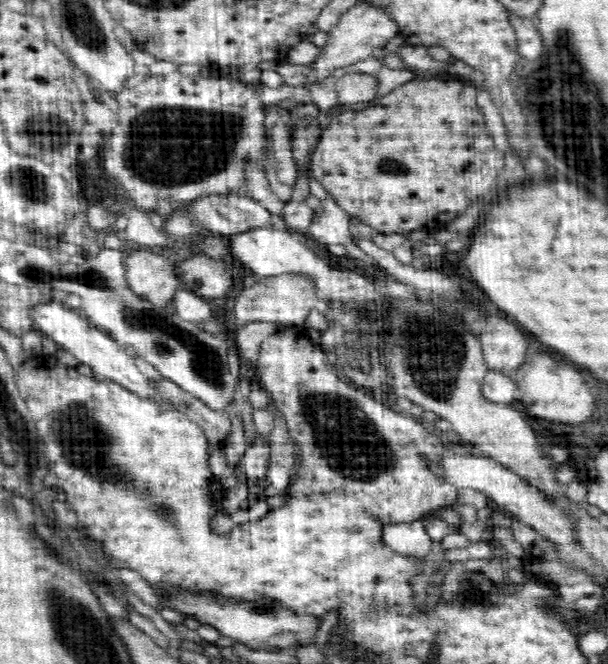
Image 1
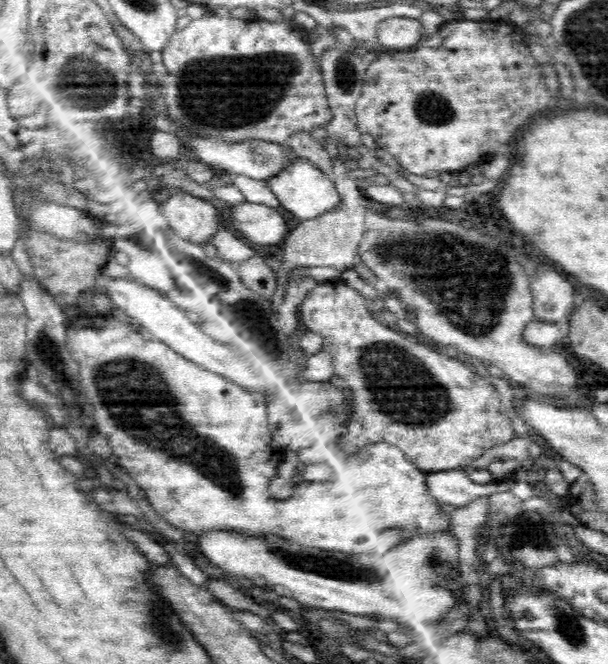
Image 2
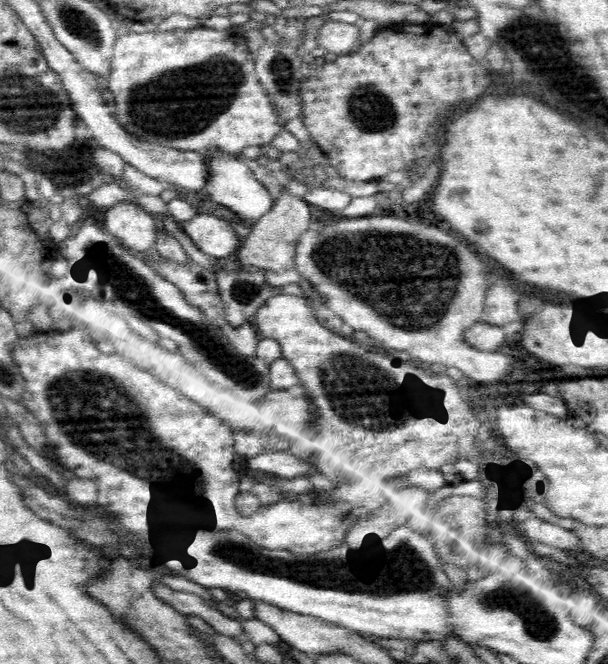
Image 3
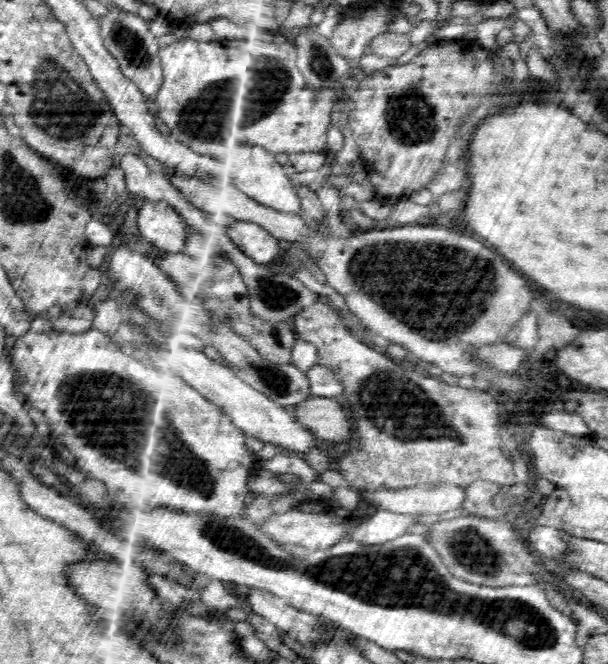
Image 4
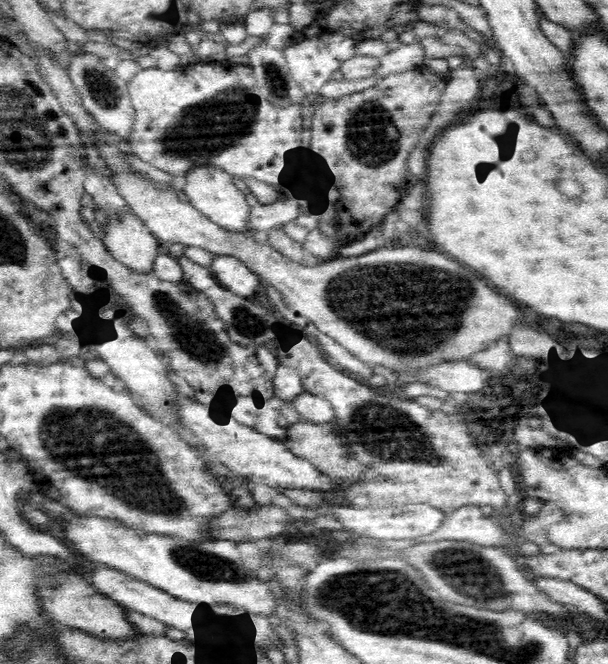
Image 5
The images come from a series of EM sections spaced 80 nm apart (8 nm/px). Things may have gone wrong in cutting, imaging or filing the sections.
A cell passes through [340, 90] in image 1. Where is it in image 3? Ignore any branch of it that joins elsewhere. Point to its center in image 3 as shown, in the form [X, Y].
[341, 37]

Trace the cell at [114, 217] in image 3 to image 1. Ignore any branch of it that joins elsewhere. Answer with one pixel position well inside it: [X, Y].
[152, 275]

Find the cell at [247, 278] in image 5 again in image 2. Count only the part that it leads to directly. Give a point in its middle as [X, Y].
[265, 225]

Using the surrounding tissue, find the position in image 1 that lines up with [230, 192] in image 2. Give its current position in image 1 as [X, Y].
[187, 242]

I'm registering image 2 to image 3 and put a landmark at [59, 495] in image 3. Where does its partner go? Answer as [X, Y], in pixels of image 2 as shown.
[96, 475]

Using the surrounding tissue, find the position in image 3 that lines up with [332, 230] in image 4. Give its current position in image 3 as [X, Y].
[296, 219]

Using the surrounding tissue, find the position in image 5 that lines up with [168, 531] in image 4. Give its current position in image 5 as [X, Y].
[158, 571]

